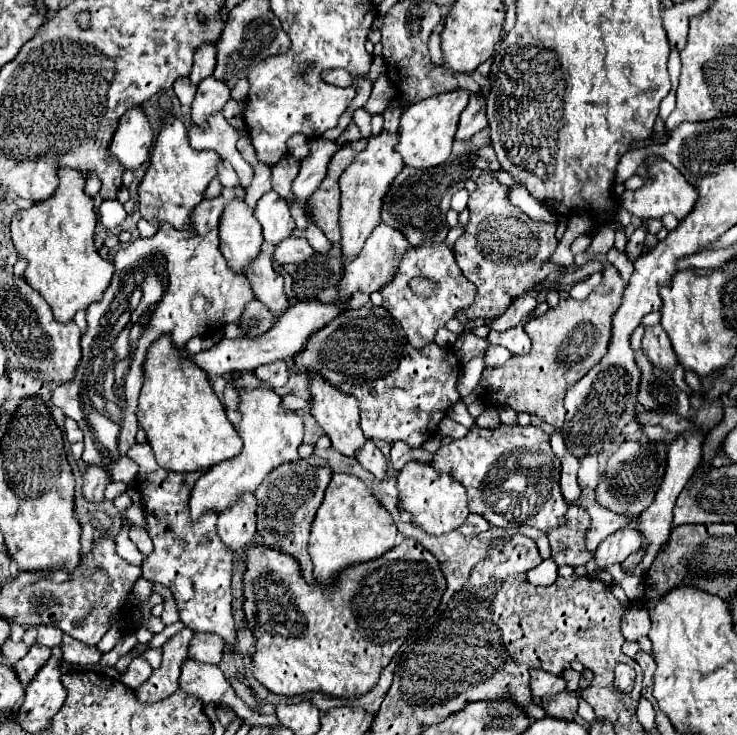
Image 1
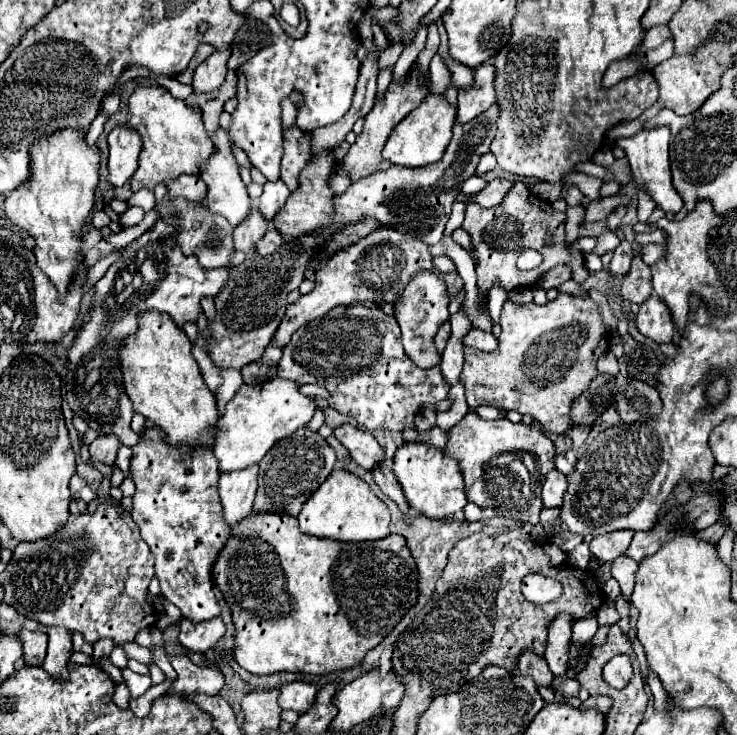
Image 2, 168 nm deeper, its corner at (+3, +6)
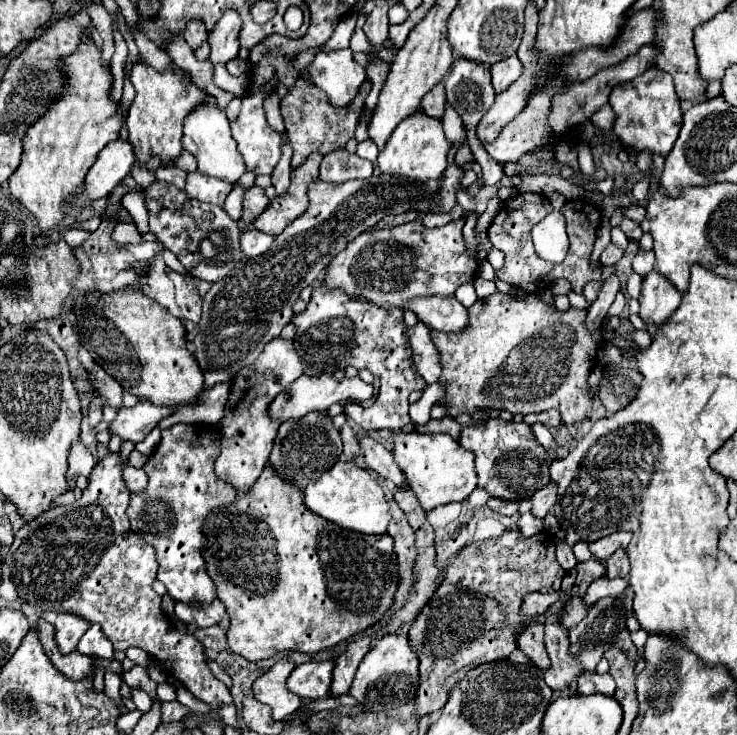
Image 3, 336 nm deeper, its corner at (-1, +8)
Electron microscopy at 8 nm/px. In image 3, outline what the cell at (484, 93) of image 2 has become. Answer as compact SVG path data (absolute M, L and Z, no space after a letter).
M509 56L509 58L493 64L491 66L491 80L493 80L495 94L501 94L503 90L507 90L521 74L523 74L523 64L517 56Z

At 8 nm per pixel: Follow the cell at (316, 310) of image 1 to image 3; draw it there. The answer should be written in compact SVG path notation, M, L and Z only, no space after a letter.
M461 218L441 228L425 228L417 219L401 226L359 234L331 260L321 284L329 290L343 290L353 298L397 308L403 308L413 298L437 294L453 296L453 292L477 272L477 260L465 254L461 228Z

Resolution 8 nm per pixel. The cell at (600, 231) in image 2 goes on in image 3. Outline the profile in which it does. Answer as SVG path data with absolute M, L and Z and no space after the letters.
M639 250L633 258L633 272L637 274L649 274L655 268L655 254L653 250Z

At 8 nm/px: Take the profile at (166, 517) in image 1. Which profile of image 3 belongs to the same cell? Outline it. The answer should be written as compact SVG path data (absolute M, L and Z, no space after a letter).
M177 424L161 432L161 440L155 448L155 452L149 456L145 462L143 470L149 476L149 484L145 492L141 494L131 494L131 504L129 504L129 520L133 530L141 532L141 536L155 548L157 552L157 562L159 562L159 572L157 580L161 580L167 586L167 592L171 594L173 600L177 602L187 602L195 606L209 606L217 594L215 594L215 584L207 574L205 560L201 556L201 550L205 546L205 534L203 524L207 514L213 508L225 508L237 494L225 486L225 482L219 482L219 478L213 472L213 464L221 452L221 434L213 426L193 426L193 424Z

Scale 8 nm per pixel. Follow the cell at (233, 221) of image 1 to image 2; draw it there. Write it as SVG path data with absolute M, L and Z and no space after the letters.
M217 128L215 134L211 136L211 140L215 144L215 152L213 152L213 156L209 156L207 164L201 166L201 172L199 172L199 178L207 184L205 206L211 212L223 214L233 226L237 226L249 214L249 210L251 210L251 198L247 194L247 188L245 188L243 180L239 178L239 164L237 164L237 160L233 156L233 148L231 148L231 142L229 142L229 134L223 128Z

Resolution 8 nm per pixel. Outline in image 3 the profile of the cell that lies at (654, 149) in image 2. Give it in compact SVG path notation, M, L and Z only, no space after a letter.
M651 66L645 74L613 88L609 104L617 114L613 134L621 144L637 152L647 150L661 156L667 156L671 152L681 128L681 108L677 94L673 94L673 80L669 74L661 74L661 70Z

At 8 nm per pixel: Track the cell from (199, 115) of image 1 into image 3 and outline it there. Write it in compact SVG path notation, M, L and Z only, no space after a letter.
M229 12L225 14L215 30L209 34L209 44L211 44L211 54L209 54L209 62L213 66L217 64L227 64L233 58L237 58L239 52L239 42L237 42L237 34L241 30L241 16L237 12Z

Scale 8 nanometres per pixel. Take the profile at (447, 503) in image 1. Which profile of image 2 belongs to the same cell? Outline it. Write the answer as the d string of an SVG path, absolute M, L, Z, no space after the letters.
M405 442L397 448L393 472L403 486L407 502L411 508L429 518L449 518L465 508L465 486L457 460L445 456L441 450L427 442Z

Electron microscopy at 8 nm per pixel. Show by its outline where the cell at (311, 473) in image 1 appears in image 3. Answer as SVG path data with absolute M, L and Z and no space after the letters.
M313 412L313 414L307 414L305 418L301 418L299 422L281 424L267 464L285 482L295 484L299 490L305 490L307 484L321 478L333 464L339 462L341 452L343 452L343 448L341 448L339 430L333 426L327 412Z

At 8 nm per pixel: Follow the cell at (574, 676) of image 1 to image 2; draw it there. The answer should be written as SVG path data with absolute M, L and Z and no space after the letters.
M569 614L555 616L553 624L549 626L545 660L555 674L565 674L567 660L569 660L569 646L571 646L571 626L573 618Z

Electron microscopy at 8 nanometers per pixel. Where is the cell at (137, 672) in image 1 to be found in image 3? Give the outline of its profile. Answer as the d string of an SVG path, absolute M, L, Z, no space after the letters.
M131 688L131 700L133 700L133 704L137 706L137 710L149 712L149 708L151 708L151 698L149 698L149 694L147 694L143 688Z

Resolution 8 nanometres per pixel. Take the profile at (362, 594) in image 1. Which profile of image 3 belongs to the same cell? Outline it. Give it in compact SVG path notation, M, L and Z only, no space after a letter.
M265 466L261 478L245 498L237 498L233 504L213 510L205 520L203 532L207 536L203 550L207 574L215 582L217 598L225 604L231 618L227 644L245 660L267 660L283 650L299 650L305 654L329 650L379 624L395 602L399 570L393 538L387 534L367 536L345 530L311 514L303 504L303 492L297 490L297 486L281 482L269 466Z

